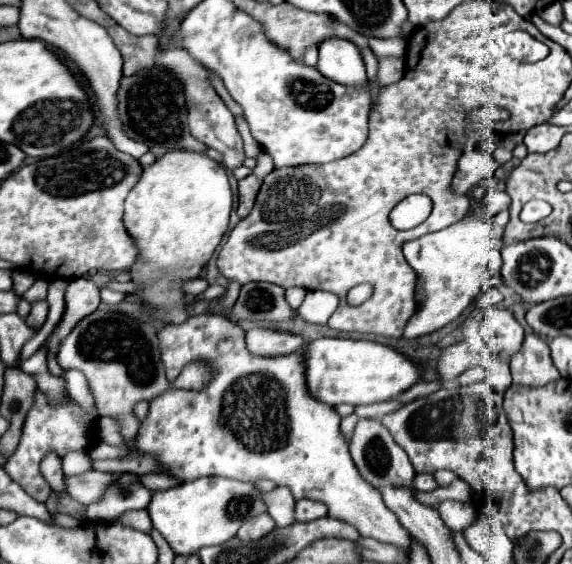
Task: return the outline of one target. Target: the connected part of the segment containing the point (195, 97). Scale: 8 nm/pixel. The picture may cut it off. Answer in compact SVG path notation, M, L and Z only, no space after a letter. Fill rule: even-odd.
M169 49L165 53L159 53L157 63L161 67L167 67L169 71L173 71L185 85L185 97L187 97L187 107L189 107L189 127L191 133L207 143L213 145L217 151L221 151L225 155L223 165L233 171L237 167L243 165L245 161L245 153L243 153L243 141L241 135L235 127L235 119L231 115L231 111L225 107L225 103L221 101L221 97L215 93L215 89L211 87L209 79L207 79L207 69L203 69L195 59L191 59L191 55L187 55L187 51L183 49Z

